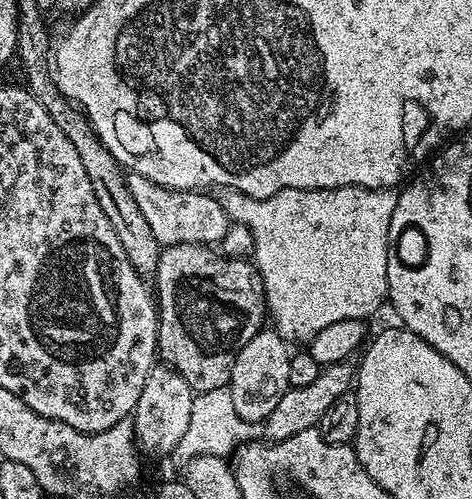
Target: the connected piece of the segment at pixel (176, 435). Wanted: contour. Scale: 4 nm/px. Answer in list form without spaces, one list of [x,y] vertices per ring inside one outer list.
[[[156,363],[150,369],[144,390],[140,393],[140,399],[132,415],[136,443],[143,454],[148,453],[158,457],[173,454],[190,423],[194,396],[189,383],[170,366]]]

